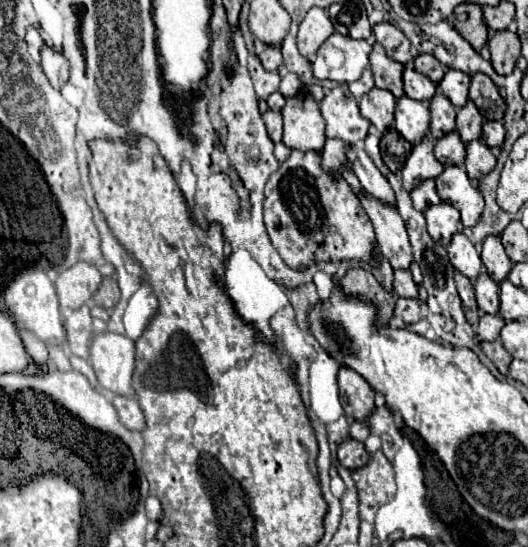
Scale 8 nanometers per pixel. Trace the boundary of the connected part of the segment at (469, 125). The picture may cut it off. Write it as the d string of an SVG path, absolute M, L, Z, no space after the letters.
M471 100L457 110L457 132L461 134L463 142L481 138L481 124L483 124L483 116L479 114L477 106Z

